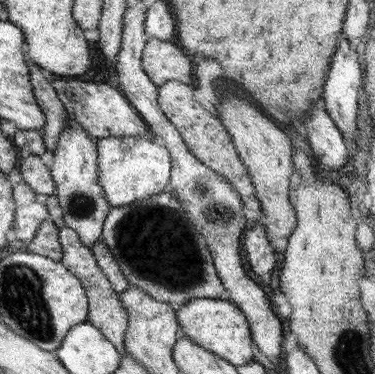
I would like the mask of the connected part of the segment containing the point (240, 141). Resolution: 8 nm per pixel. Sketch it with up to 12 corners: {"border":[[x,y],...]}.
{"border":[[229,86],[218,118],[252,177],[272,244],[298,223],[289,130]]}

